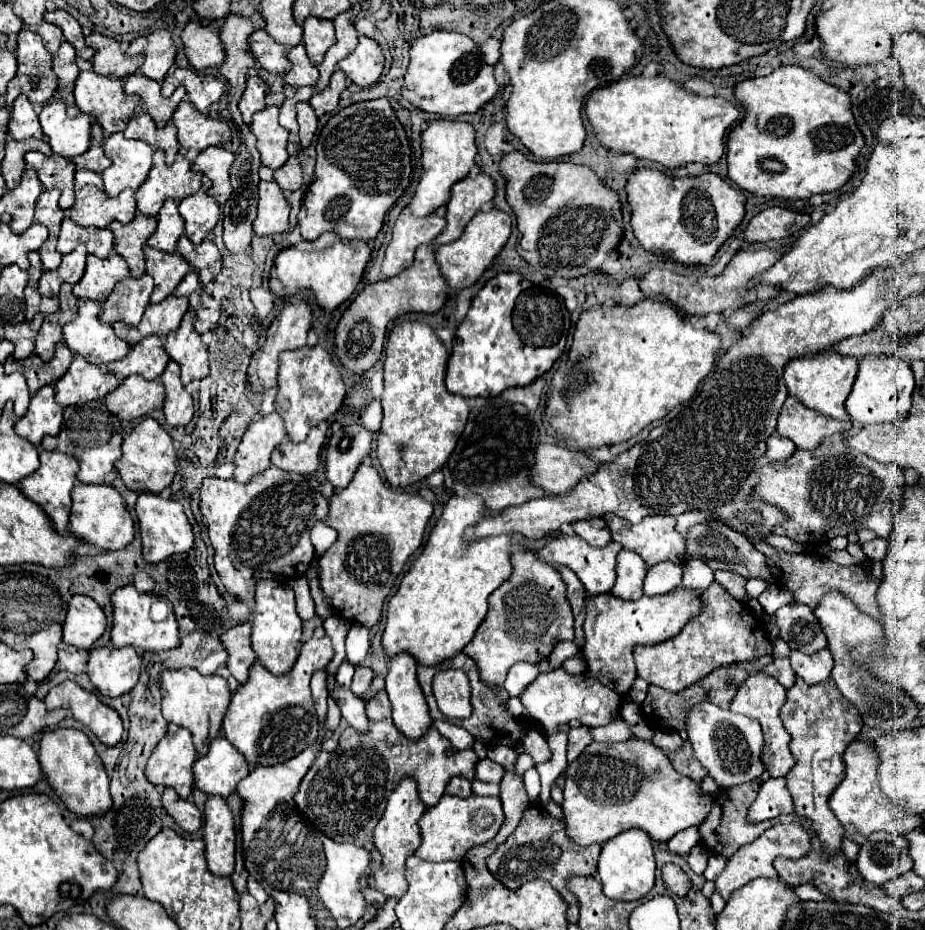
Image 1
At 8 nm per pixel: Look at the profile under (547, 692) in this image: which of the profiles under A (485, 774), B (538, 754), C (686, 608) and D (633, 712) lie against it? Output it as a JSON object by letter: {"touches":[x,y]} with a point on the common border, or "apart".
{"A":"apart","B":{"touches":[539,730]},"C":{"touches":[605,684]},"D":{"touches":[619,708]}}

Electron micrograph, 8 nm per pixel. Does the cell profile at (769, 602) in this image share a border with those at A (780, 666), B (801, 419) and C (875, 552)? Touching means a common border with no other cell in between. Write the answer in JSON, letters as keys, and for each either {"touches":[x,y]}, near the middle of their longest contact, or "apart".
{"A":"apart","B":"apart","C":"apart"}

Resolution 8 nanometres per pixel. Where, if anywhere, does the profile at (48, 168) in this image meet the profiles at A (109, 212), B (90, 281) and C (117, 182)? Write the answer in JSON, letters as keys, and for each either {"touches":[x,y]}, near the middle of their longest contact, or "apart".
{"A":{"touches":[74,190]},"B":"apart","C":"apart"}

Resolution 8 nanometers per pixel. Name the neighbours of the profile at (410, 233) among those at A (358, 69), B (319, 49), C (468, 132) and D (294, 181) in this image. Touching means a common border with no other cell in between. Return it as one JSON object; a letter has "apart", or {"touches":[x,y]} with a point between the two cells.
{"A":"apart","B":"apart","C":{"touches":[416,215]},"D":"apart"}

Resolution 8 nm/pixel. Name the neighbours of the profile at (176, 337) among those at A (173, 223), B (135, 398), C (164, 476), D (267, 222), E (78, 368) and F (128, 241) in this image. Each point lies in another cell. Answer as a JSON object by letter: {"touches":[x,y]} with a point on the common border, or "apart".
{"A":"apart","B":"apart","C":"apart","D":"apart","E":"apart","F":"apart"}

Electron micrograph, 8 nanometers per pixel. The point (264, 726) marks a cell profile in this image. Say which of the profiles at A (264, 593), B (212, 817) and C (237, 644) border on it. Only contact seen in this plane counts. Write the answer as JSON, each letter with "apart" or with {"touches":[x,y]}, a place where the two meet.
{"A":{"touches":[285,672]},"B":"apart","C":{"touches":[248,674]}}

